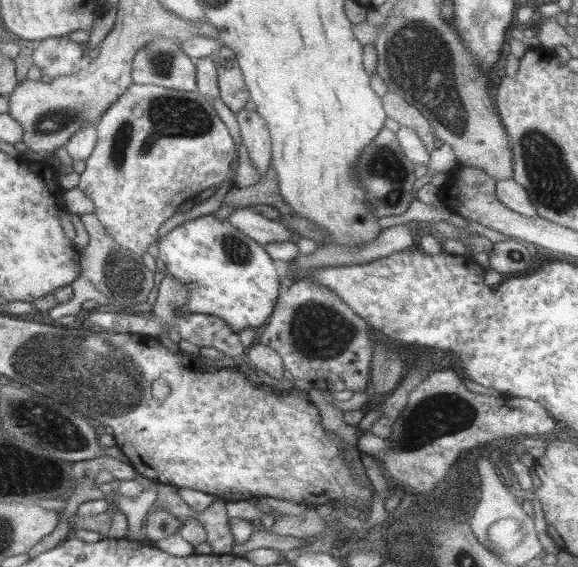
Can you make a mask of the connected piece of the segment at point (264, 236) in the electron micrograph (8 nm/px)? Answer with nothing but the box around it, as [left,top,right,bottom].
[228,205,293,246]

